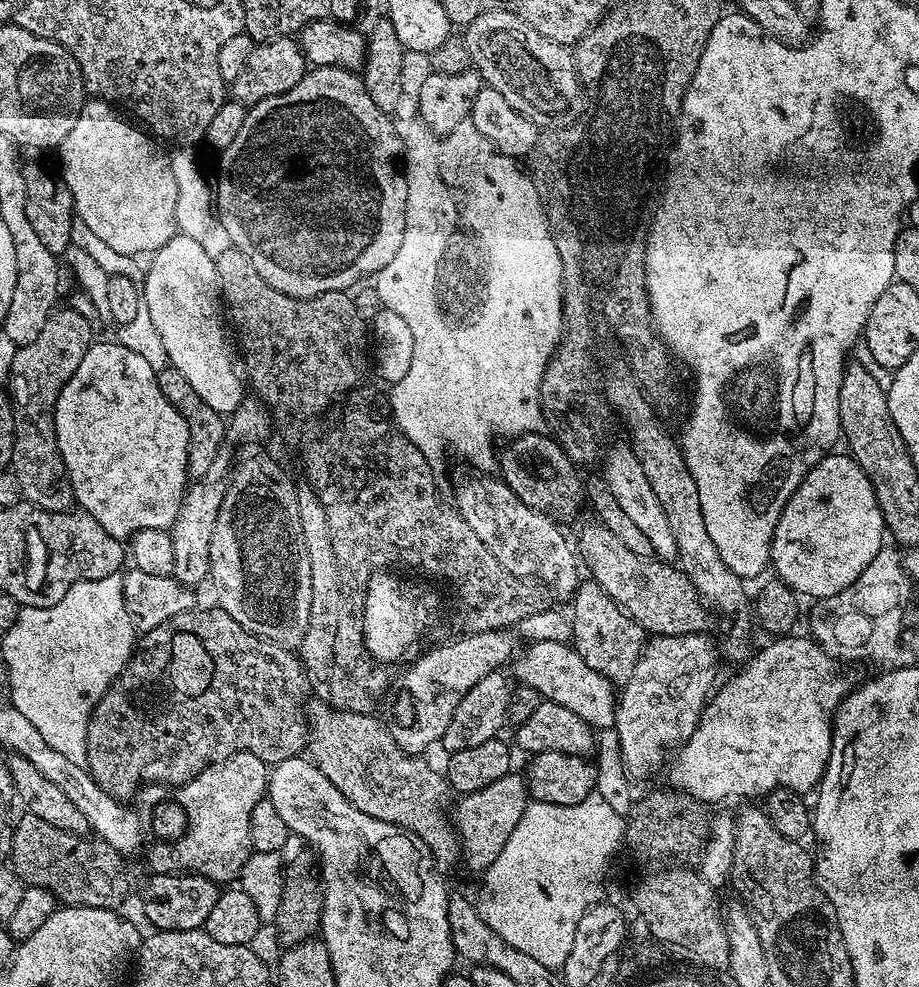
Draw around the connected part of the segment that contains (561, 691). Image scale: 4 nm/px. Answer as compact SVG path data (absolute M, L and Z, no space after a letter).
M534 640L527 647L528 649L525 652L523 649L514 660L517 676L515 679L519 683L538 689L544 700L554 702L558 706L566 706L566 710L578 714L578 718L592 716L597 722L615 721L618 696L612 681L590 670L590 666L582 662L571 643Z

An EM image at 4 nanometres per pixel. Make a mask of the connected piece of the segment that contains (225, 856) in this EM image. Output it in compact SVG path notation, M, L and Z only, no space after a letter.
M235 752L220 764L203 768L184 784L145 783L138 793L138 815L146 833L151 871L156 874L165 871L164 820L188 820L184 833L176 840L176 860L181 869L217 882L235 881L250 855L250 810L265 799L269 771L269 765L264 764L262 758L249 752Z

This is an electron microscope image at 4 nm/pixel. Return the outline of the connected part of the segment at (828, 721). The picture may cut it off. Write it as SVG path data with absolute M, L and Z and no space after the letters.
M792 634L773 639L776 641L766 645L752 661L749 659L737 676L730 677L725 684L723 681L713 691L690 738L675 749L676 757L667 761L667 783L675 791L690 794L705 806L713 806L731 796L764 798L776 788L807 794L819 785L830 758L832 722L840 701L850 691L850 683L847 674L840 669L841 661L816 641L807 635L788 635Z

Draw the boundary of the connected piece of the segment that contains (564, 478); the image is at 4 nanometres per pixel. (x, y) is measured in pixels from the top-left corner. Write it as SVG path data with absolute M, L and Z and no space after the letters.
M523 432L521 436L509 439L504 453L499 453L499 479L503 480L514 494L526 506L539 512L547 512L549 516L559 517L559 512L576 512L586 500L586 488L580 484L580 476L572 465L573 457L566 451L563 443L555 444L550 437L540 432Z

